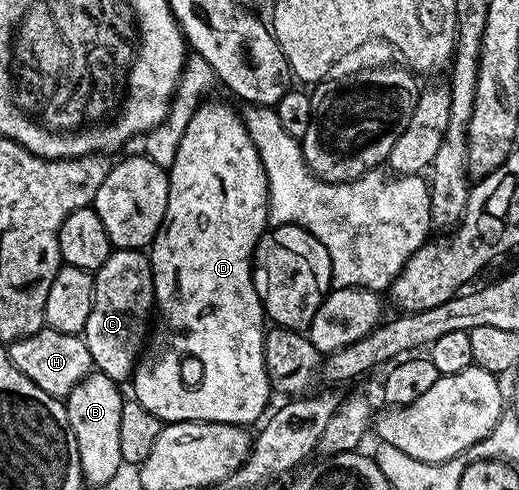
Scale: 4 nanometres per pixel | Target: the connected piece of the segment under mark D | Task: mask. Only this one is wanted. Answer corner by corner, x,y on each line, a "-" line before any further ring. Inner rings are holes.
224,103
197,107
186,125
186,133
182,133
182,141
178,141
174,161
172,166
167,168
167,172
166,217
150,244
158,318
155,320
154,330
137,362
136,370
132,372
131,394
147,411
154,413
157,419
164,423
225,423
239,427
248,427
256,422
259,424
269,410
268,398
273,398
274,395
272,382
268,380
266,373
266,357
264,356
264,336
266,334
264,305
260,295
256,292
256,286
252,283
252,257
256,254
256,242
269,226
268,182
266,173
262,169
262,161
258,157
258,149
254,149
254,141
250,141
250,133
246,129
241,112
239,110
231,111

